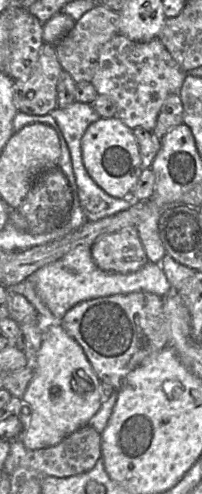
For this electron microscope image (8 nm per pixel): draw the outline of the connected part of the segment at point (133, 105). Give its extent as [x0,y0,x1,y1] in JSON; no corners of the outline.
[91,34,186,132]

